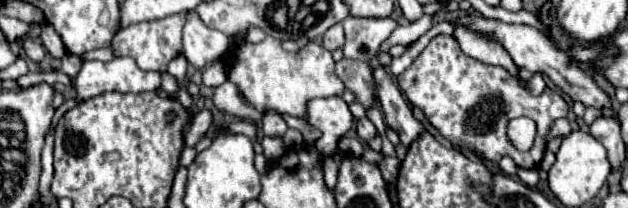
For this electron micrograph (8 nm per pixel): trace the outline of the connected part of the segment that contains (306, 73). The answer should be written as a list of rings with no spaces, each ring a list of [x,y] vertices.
[[[267,36],[259,44],[235,46],[233,68],[229,68],[229,80],[237,84],[245,100],[259,112],[275,110],[279,114],[291,114],[295,118],[307,118],[307,102],[313,98],[343,96],[343,82],[335,76],[335,64],[331,52],[317,42],[307,42],[299,52],[291,54],[283,50],[281,40]]]

